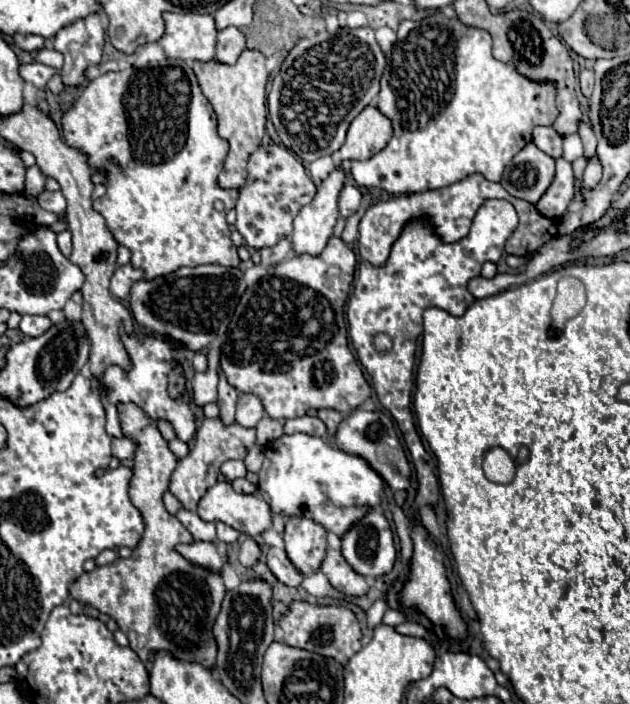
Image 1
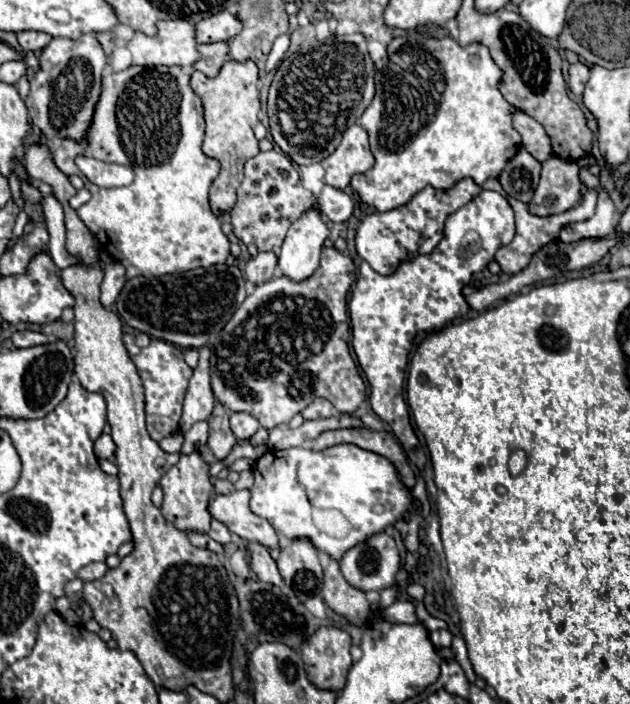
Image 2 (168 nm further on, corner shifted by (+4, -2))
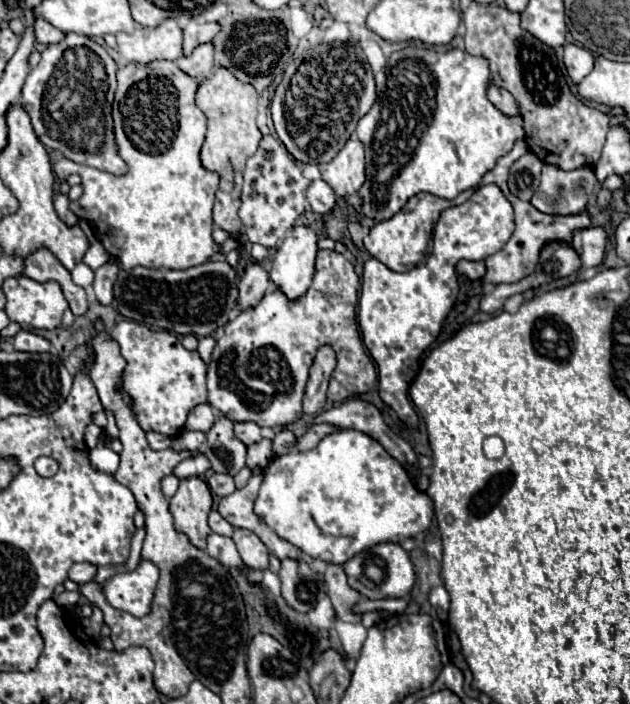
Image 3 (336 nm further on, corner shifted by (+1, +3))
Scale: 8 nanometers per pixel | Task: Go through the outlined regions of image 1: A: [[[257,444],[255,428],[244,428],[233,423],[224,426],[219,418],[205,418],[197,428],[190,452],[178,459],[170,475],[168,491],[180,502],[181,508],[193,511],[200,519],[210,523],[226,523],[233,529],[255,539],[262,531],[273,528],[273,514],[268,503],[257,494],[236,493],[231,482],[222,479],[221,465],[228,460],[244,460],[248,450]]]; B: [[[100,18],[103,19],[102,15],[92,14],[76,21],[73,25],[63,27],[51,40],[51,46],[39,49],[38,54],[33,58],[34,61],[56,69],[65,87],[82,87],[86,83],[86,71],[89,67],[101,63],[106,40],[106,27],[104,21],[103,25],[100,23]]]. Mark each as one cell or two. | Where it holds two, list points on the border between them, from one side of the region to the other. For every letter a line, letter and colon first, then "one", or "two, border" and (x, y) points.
A: two, border (221, 478), (199, 499), (196, 511)
B: two, border (50, 46), (63, 57), (59, 72)

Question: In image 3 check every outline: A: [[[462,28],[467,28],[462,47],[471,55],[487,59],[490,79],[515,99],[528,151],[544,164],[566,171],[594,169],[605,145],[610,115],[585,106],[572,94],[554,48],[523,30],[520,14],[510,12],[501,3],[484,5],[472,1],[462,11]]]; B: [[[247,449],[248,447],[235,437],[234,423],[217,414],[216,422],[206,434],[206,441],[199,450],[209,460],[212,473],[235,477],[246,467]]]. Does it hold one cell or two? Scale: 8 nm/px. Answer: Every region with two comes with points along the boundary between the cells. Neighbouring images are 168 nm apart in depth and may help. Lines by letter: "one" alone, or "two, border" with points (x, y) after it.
A: one
B: one

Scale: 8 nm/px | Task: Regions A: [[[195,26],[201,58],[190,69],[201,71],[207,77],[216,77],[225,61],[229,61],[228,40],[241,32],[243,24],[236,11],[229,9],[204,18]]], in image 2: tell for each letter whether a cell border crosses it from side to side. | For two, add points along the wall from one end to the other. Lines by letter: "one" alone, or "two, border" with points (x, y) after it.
A: two, border (226, 42), (224, 40), (215, 40), (199, 44)

